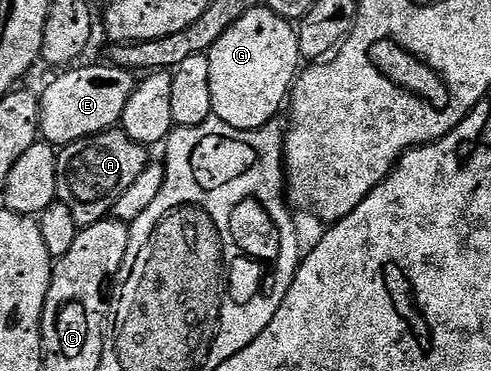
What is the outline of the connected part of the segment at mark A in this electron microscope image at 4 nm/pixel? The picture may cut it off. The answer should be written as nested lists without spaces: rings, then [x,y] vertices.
[[[122,129],[103,130],[62,147],[57,154],[57,198],[73,212],[79,227],[104,221],[114,211],[115,202],[141,176],[149,164],[148,147],[129,140]]]

